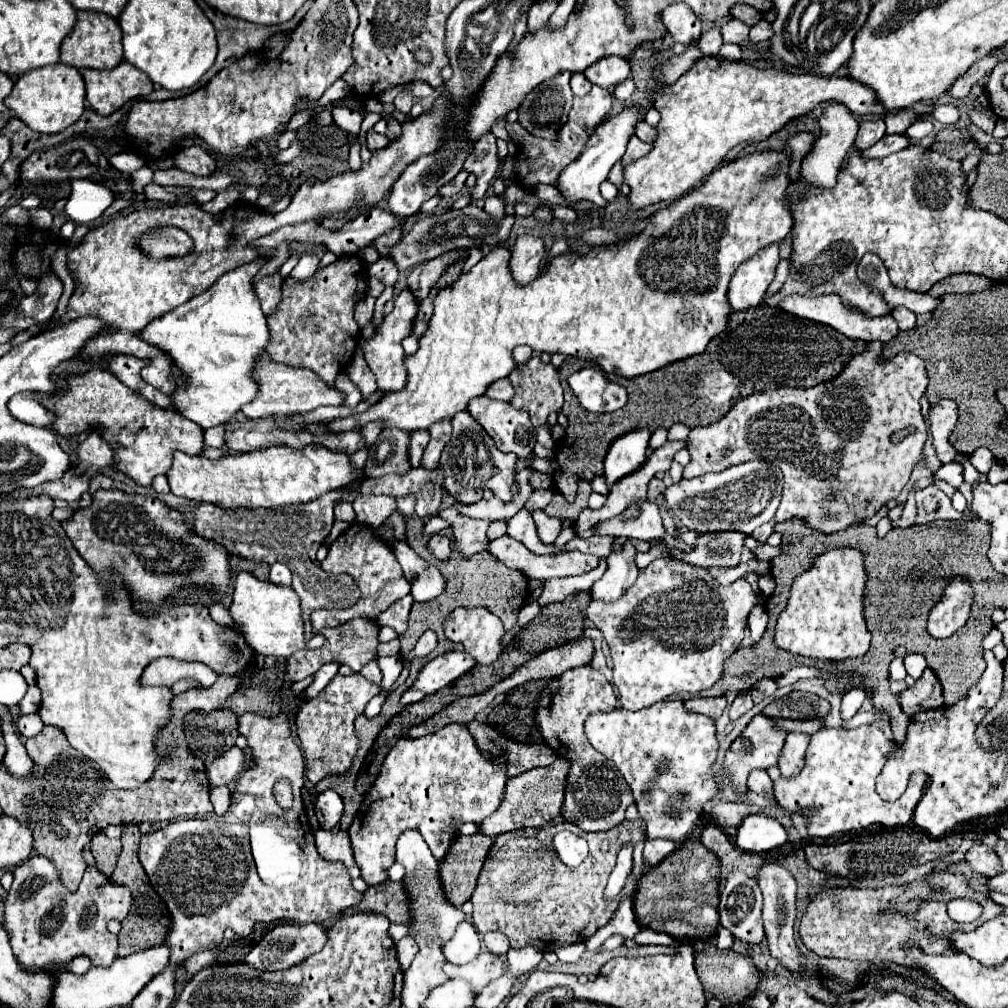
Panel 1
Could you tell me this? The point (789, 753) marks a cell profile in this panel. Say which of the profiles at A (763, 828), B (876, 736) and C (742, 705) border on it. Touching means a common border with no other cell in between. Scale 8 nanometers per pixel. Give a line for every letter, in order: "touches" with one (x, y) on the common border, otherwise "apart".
A: apart
B: touches (802, 763)
C: apart

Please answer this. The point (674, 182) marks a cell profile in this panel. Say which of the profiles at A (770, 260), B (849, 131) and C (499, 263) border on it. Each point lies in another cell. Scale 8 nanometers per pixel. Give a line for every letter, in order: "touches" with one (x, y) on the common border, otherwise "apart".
A: apart
B: touches (845, 105)
C: touches (685, 194)

